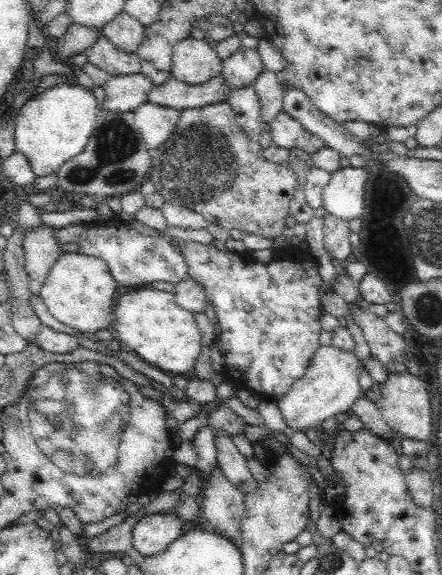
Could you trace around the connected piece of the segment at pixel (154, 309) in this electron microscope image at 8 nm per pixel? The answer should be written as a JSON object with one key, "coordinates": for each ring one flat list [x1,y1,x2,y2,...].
{"coordinates":[[150,288,130,290,119,298,110,329,121,349,134,353,147,364,173,375,192,375,203,341,196,315,181,308,171,292]]}

